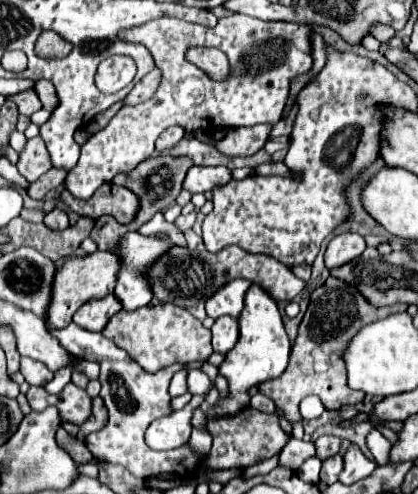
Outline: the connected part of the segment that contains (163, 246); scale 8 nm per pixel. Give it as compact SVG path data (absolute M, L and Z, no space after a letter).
M127 232L121 236L119 244L109 250L111 254L115 254L121 262L121 270L117 274L117 286L115 286L115 294L121 300L125 310L137 310L141 306L151 304L153 300L153 290L151 290L151 282L149 282L149 270L153 266L153 262L157 262L157 258L161 258L165 252L169 252L175 244L169 240L167 234L151 234L151 236L143 236L139 232Z

